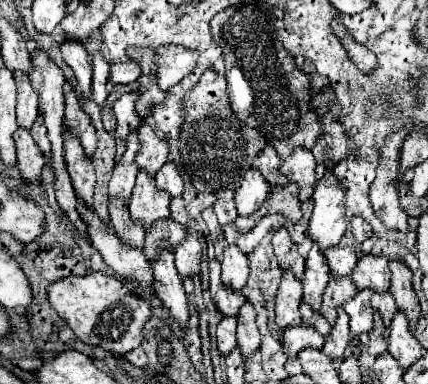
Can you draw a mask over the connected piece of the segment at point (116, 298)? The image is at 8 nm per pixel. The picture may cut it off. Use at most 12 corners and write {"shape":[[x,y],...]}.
{"shape":[[65,277],[51,307],[89,345],[125,355],[151,305],[117,277]]}

